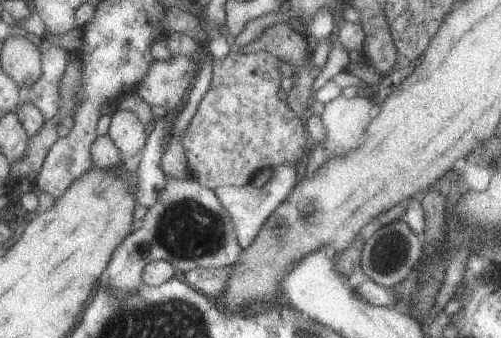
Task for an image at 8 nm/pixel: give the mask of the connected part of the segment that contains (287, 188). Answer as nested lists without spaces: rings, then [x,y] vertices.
[[[286,164],[273,170],[271,179],[261,188],[256,188],[252,184],[244,187],[221,187],[215,192],[222,202],[222,206],[230,212],[234,226],[236,226],[236,236],[243,249],[252,246],[260,230],[268,221],[268,218],[288,199],[288,196],[295,190],[299,184],[298,168],[295,164]]]

